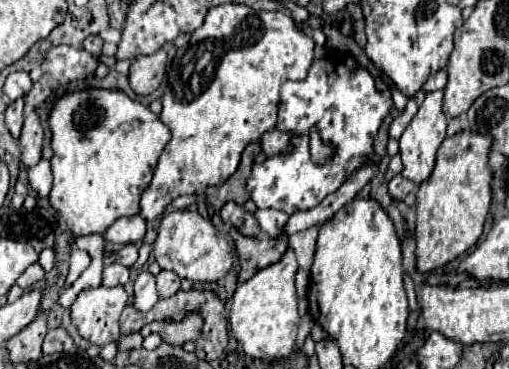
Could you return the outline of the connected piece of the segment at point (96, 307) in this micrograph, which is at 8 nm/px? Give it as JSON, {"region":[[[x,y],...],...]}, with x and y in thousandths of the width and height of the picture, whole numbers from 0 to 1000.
{"region":[[[240,775],[169,780],[145,813],[138,862],[161,916],[189,938],[204,938],[232,921],[232,862],[248,824],[251,797]]]}

